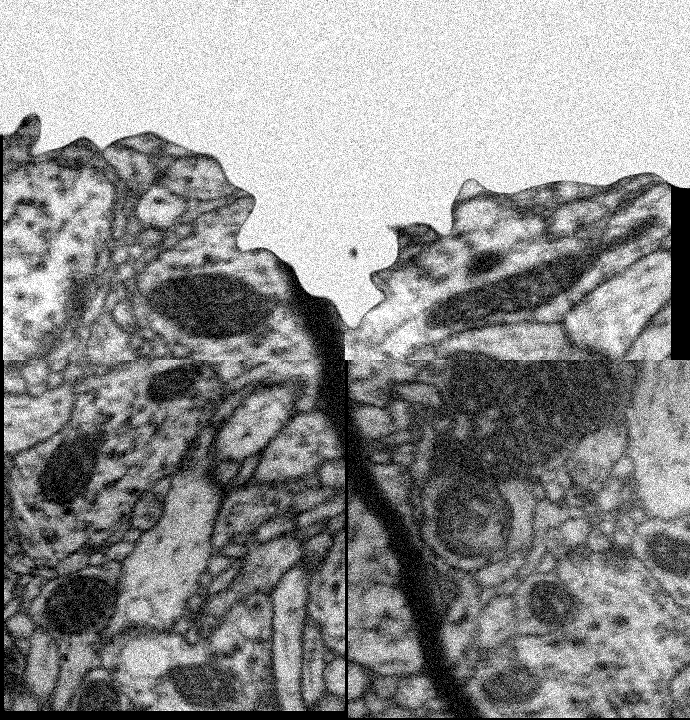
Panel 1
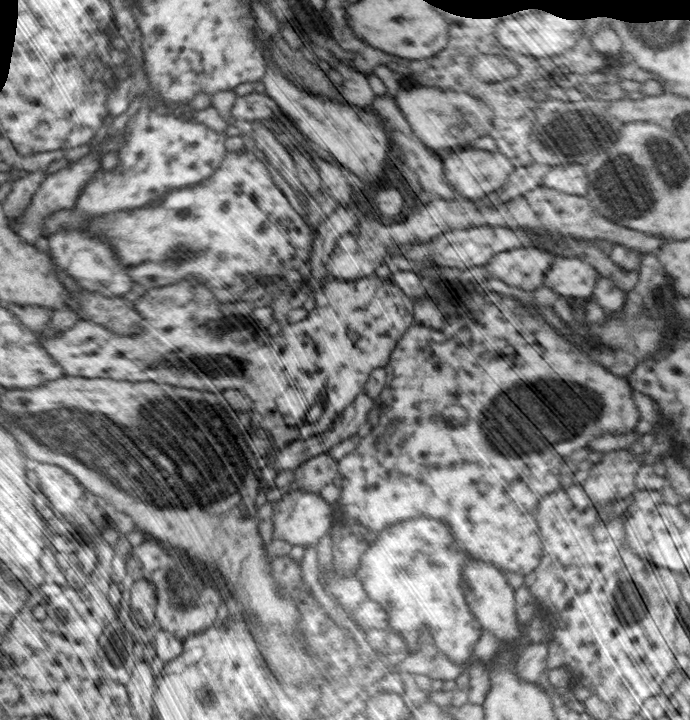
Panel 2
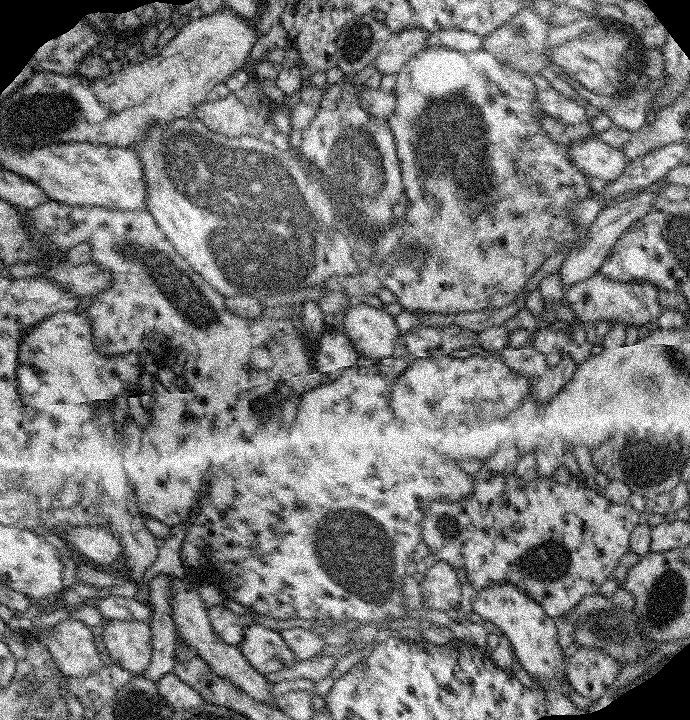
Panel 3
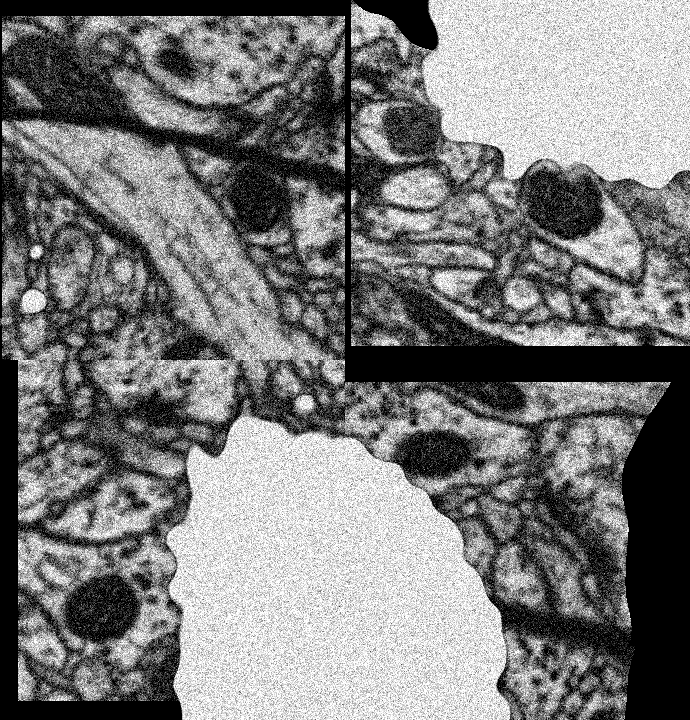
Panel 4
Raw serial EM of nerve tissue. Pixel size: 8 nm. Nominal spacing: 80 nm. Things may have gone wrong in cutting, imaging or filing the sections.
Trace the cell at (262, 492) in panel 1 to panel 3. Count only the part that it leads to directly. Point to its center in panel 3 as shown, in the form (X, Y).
(527, 358)

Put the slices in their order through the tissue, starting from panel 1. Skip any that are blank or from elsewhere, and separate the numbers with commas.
1, 3, 2, 4

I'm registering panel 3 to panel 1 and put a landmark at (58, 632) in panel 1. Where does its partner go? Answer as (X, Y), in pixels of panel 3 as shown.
(685, 447)

